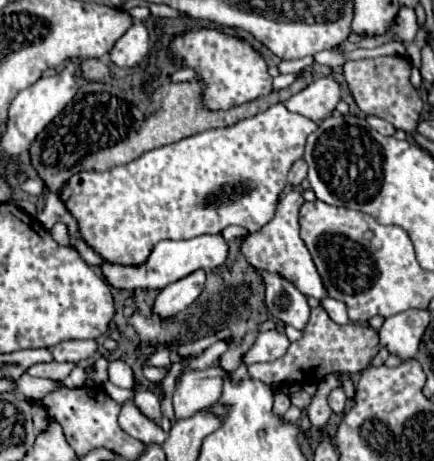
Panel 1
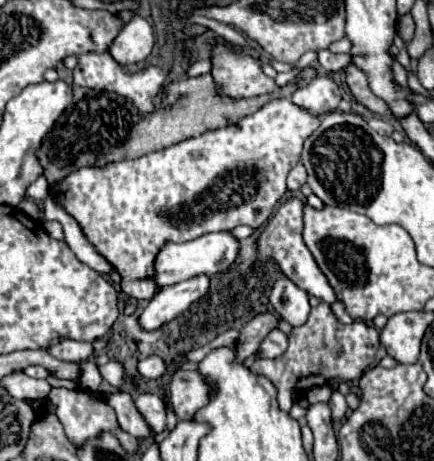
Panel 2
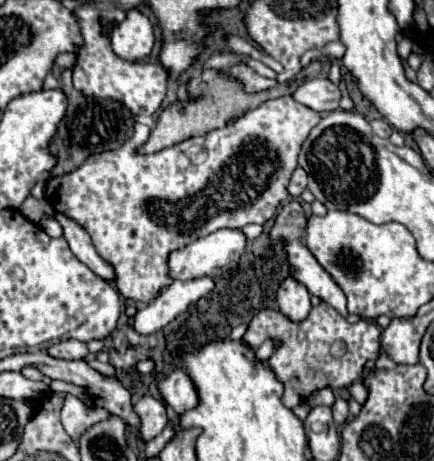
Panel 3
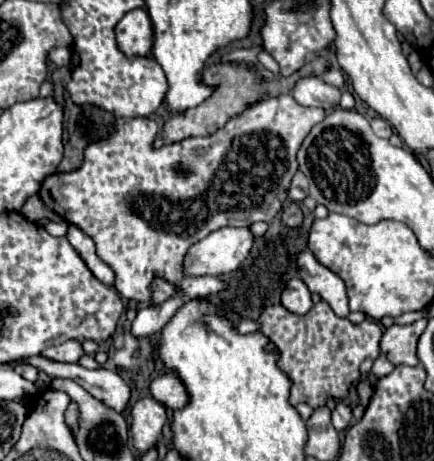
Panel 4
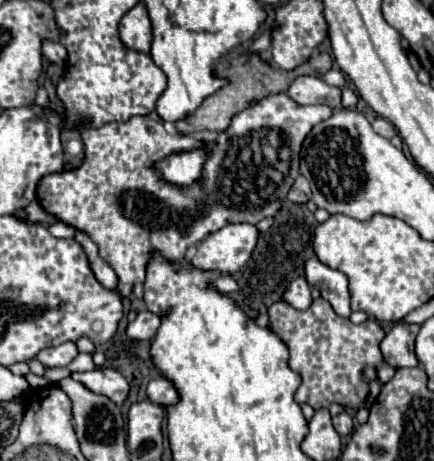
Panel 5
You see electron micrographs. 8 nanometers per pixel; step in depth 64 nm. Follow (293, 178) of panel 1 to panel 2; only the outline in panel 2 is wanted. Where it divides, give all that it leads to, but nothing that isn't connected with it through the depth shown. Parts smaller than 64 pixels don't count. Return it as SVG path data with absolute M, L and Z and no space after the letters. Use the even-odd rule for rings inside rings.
M298 164L298 166L294 166L292 172L288 174L288 190L290 190L290 192L298 192L304 182L306 182L306 170L304 170L302 164Z

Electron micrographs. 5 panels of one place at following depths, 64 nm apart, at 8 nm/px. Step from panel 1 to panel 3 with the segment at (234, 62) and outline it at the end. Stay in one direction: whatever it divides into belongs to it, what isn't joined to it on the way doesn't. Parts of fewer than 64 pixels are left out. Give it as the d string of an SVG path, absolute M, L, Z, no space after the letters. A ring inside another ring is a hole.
M242 64L228 68L228 74L230 74L230 76L236 76L236 78L244 84L244 90L246 90L246 92L260 92L260 90L272 88L272 86L276 84L274 80L262 78L262 76L258 76L252 68L242 66Z

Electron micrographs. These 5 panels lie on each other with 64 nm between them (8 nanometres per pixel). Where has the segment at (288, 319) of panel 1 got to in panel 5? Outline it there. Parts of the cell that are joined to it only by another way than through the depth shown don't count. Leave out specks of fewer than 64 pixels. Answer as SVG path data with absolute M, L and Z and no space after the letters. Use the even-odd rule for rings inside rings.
M296 278L288 284L286 292L284 292L284 300L294 306L296 310L304 310L312 304L312 296L310 296L310 286L306 282L306 278Z

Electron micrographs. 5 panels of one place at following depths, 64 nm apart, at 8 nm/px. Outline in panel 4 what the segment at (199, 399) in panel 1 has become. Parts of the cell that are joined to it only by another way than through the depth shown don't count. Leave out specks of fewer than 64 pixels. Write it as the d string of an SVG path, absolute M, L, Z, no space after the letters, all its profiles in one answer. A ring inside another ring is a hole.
M172 374L154 378L150 382L150 394L154 400L158 400L160 404L164 404L166 408L172 408L172 410L188 404L188 394L184 392L184 384L180 384L180 380L176 380L176 376L172 376Z

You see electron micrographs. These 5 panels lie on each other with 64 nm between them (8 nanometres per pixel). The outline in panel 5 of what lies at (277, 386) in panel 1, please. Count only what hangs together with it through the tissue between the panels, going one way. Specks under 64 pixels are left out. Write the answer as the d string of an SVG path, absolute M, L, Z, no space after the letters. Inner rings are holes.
M324 298L314 300L306 310L296 310L280 300L272 304L268 316L270 328L288 344L290 368L302 376L296 392L298 404L306 402L314 410L328 408L332 402L344 408L358 408L366 400L370 380L376 380L376 368L384 362L378 348L384 330L376 320L352 324L348 318L340 318Z

